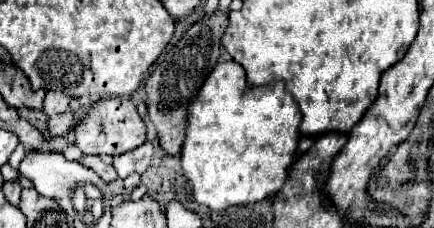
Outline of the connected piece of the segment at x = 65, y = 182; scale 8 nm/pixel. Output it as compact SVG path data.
M30 150L30 152L24 156L24 160L20 162L18 172L20 172L20 176L30 178L32 184L34 184L34 188L36 188L42 196L52 198L52 200L56 200L56 202L62 204L62 206L70 204L72 188L74 188L74 186L80 186L80 184L86 184L86 182L98 186L100 192L102 192L104 196L108 196L108 200L110 200L110 188L108 188L106 182L102 182L102 178L100 178L96 172L92 172L92 170L86 168L86 166L82 166L80 162L70 162L70 160L66 160L62 154Z

